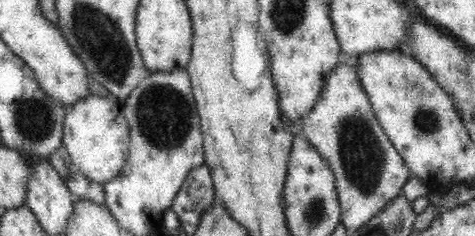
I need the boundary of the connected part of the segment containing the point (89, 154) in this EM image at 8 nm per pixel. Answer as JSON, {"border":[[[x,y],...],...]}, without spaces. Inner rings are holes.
{"border":[[[89,94],[81,97],[64,119],[62,145],[67,148],[80,172],[98,184],[117,178],[128,160],[130,125],[122,107],[123,103],[113,94],[106,97]]]}

